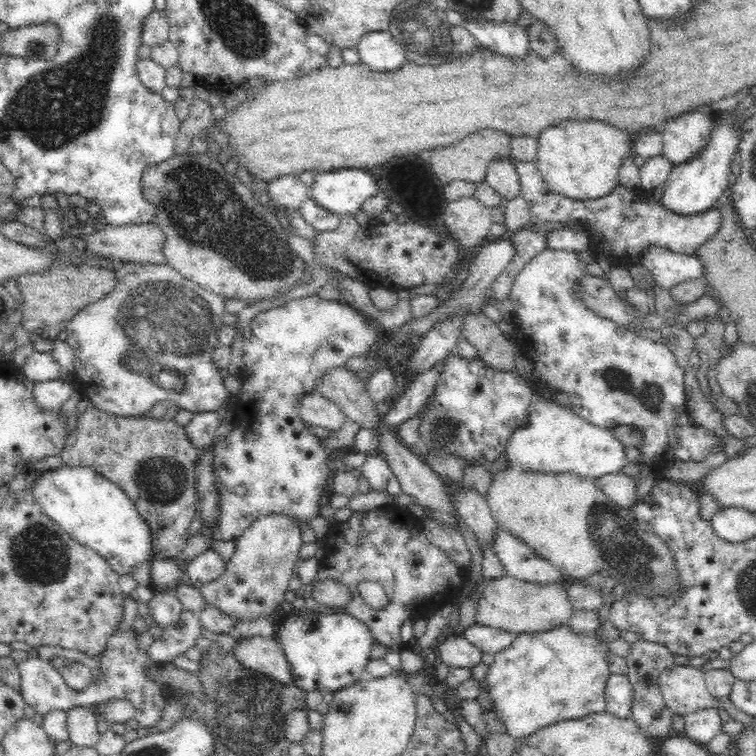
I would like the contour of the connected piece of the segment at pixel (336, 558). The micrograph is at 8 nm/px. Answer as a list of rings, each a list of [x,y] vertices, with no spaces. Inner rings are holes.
[[[374,508],[371,511],[356,511],[349,519],[340,522],[334,522],[326,534],[326,553],[319,562],[319,569],[316,578],[305,583],[303,598],[305,599],[304,608],[322,614],[346,613],[354,618],[366,623],[370,627],[370,632],[375,638],[376,643],[383,644],[385,647],[399,646],[401,642],[400,626],[404,620],[415,620],[428,610],[433,610],[435,606],[440,606],[444,598],[450,595],[464,593],[471,578],[467,575],[467,569],[464,566],[456,566],[450,562],[448,555],[437,546],[434,546],[428,537],[421,532],[421,528],[414,529],[414,524],[410,526],[406,520],[400,518],[396,512],[388,512],[383,508]],[[326,579],[334,579],[348,587],[351,599],[344,606],[328,606],[318,604],[314,600],[312,591],[317,582]],[[362,580],[373,580],[379,582],[387,594],[388,604],[381,610],[372,609],[360,597],[358,592],[358,583]]]

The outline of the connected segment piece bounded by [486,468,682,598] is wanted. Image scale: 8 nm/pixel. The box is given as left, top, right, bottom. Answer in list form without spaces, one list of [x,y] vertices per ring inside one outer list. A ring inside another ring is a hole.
[[[507,468],[493,476],[493,484],[486,499],[499,528],[527,544],[540,558],[553,564],[569,582],[586,579],[597,572],[613,578],[617,583],[626,584],[627,592],[635,592],[644,598],[676,594],[682,588],[678,565],[670,547],[660,537],[636,526],[629,509],[612,502],[595,486],[594,479],[574,472],[556,474]]]

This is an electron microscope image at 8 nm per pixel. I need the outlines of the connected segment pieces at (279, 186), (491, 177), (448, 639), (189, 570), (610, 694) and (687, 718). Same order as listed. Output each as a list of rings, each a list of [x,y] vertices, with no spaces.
[[[282,176],[272,182],[268,182],[267,191],[264,193],[270,197],[275,205],[285,209],[300,209],[310,196],[306,185],[296,176]]]
[[[510,158],[490,162],[485,181],[498,191],[504,202],[513,200],[521,194],[519,176]]]
[[[447,634],[436,644],[438,662],[449,667],[471,668],[481,662],[482,652],[468,642],[462,634]]]
[[[208,549],[191,560],[186,566],[186,583],[199,589],[203,584],[212,582],[222,576],[226,562],[214,551]]]
[[[612,674],[606,682],[605,712],[617,718],[631,718],[633,687],[628,675]]]
[[[717,708],[696,710],[684,716],[684,736],[698,744],[708,744],[721,732],[723,724]]]

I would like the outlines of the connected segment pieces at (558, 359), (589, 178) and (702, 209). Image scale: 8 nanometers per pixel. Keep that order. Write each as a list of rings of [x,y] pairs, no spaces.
[[[546,248],[536,254],[520,270],[508,302],[512,300],[520,330],[524,332],[522,344],[528,358],[532,360],[532,371],[524,379],[533,390],[534,397],[556,402],[577,414],[582,420],[600,428],[631,426],[640,431],[638,465],[662,464],[681,460],[682,462],[702,462],[710,454],[724,451],[716,435],[702,425],[693,424],[688,417],[684,393],[684,369],[678,366],[675,355],[664,345],[654,342],[620,326],[613,320],[587,309],[573,293],[578,288],[578,280],[588,274],[586,264],[581,264],[576,253]]]
[[[562,120],[558,126],[548,126],[548,128],[544,128],[544,130],[542,130],[537,137],[537,169],[541,172],[544,180],[549,184],[549,187],[556,194],[563,194],[567,198],[572,198],[575,200],[597,200],[598,198],[603,198],[606,196],[606,194],[610,194],[610,192],[612,192],[612,190],[618,186],[618,170],[620,170],[620,166],[622,166],[624,158],[634,154],[631,151],[632,138],[633,136],[626,131],[620,130],[615,126],[610,126],[610,124],[606,124],[605,122],[600,122],[598,120]]]
[[[713,114],[712,132],[710,132],[710,140],[706,144],[706,148],[700,152],[700,156],[680,164],[680,166],[672,167],[666,182],[663,184],[664,191],[661,194],[660,203],[664,209],[672,213],[682,216],[691,216],[706,213],[713,207],[718,206],[717,201],[722,196],[728,184],[728,175],[731,173],[730,164],[734,153],[738,152],[739,140],[741,139],[740,129],[733,127],[733,122],[739,117],[732,115],[724,115],[724,119],[719,119],[718,114]]]

